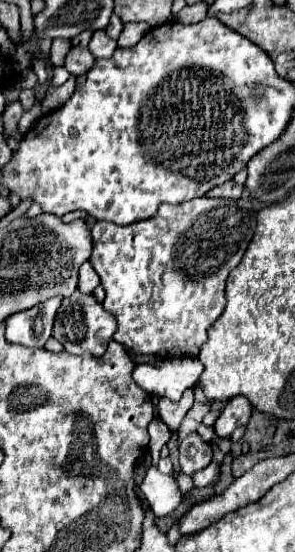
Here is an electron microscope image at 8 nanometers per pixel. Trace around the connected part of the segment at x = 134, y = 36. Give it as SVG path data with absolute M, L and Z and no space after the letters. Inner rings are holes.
M124 24L122 32L120 32L120 38L118 38L118 46L120 48L130 48L130 46L136 46L144 34L150 30L148 24Z

